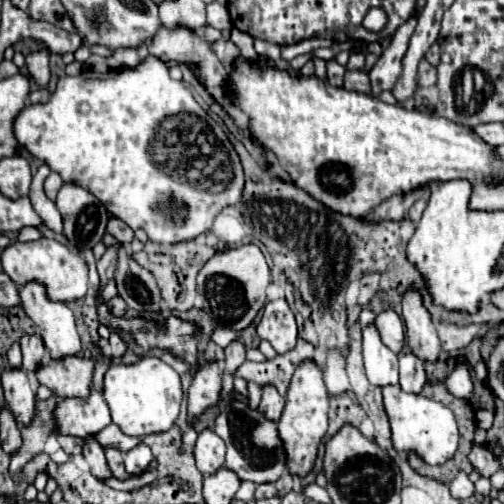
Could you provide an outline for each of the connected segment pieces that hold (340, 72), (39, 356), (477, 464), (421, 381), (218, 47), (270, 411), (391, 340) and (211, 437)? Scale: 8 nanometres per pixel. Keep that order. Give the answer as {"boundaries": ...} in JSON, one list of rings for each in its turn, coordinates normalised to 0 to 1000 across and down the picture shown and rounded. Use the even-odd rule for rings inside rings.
{"boundaries":[[[[655,117],[655,121],[647,121],[647,141],[651,141],[651,161],[659,165],[659,169],[679,169],[679,153],[683,153],[683,133],[675,129],[675,125],[667,125],[663,117]]],[[[52,661],[52,665],[44,665],[40,685],[44,685],[44,708],[48,708],[44,728],[56,740],[67,740],[79,720],[95,716],[95,696],[91,696],[79,665],[56,665]]],[[[940,883],[933,903],[929,903],[937,927],[956,942],[956,946],[972,946],[976,938],[988,935],[992,915],[976,903],[976,895],[968,895],[960,883]]],[[[821,700],[794,704],[790,716],[794,716],[794,768],[810,780],[833,780],[849,756],[841,716],[829,712]]],[[[429,81],[425,85],[425,105],[433,109],[433,117],[448,129],[452,141],[460,141],[460,125],[468,113],[476,113],[472,93],[460,81]]],[[[528,764],[528,768],[520,768],[520,796],[516,796],[516,808],[512,812],[532,831],[552,835],[556,823],[560,823],[560,815],[563,815],[563,788],[552,776],[544,776],[544,768]]],[[[782,613],[758,617],[754,625],[746,625],[742,645],[746,645],[746,653],[754,657],[758,681],[762,681],[770,692],[778,692],[782,700],[794,700],[794,692],[802,688],[802,677],[806,677],[802,641],[798,641],[794,625],[790,625]]],[[[421,851],[397,855],[385,883],[385,911],[401,942],[421,942],[429,931],[437,931],[448,911],[448,883],[440,879],[440,867]]]]}

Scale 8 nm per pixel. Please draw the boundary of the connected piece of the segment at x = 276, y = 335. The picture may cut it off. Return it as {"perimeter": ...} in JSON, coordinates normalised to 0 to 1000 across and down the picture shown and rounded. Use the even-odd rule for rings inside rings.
{"perimeter":[[[567,593],[532,597],[524,609],[520,637],[508,649],[516,673],[536,677],[536,685],[560,704],[587,688],[591,649],[579,613],[571,609]]]}

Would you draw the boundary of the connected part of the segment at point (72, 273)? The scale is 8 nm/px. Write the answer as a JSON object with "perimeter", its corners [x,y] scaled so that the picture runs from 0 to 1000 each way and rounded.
{"perimeter":[[[79,470],[60,482],[28,482],[4,502],[4,530],[20,546],[32,565],[48,565],[52,558],[87,562],[95,573],[95,589],[107,597],[151,597],[163,593],[175,577],[175,522],[159,502],[139,498],[131,486],[111,474]]]}

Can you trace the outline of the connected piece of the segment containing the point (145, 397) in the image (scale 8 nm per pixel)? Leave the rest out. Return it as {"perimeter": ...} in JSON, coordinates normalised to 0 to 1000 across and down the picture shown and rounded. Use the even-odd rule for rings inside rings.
{"perimeter":[[[302,704],[282,708],[274,720],[262,724],[222,720],[206,744],[206,788],[218,804],[222,835],[242,847],[246,863],[278,867],[333,855],[357,819],[357,744],[337,724]],[[282,819],[290,819],[290,827],[282,827]]]}

